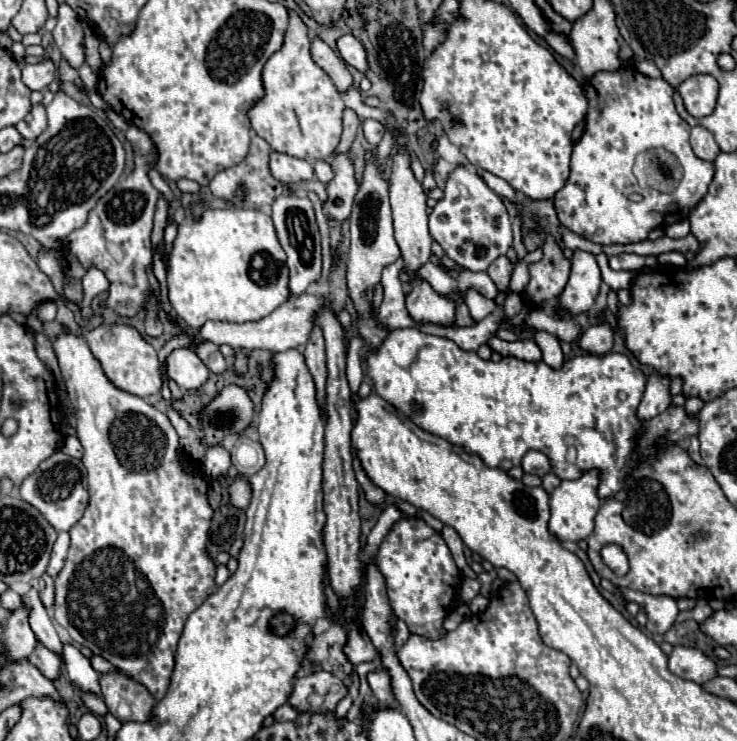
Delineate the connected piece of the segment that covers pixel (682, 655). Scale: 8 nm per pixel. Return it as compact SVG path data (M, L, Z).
M674 647L670 655L670 671L682 679L694 681L694 683L708 683L712 681L716 673L716 659L706 655L700 649L694 647Z

